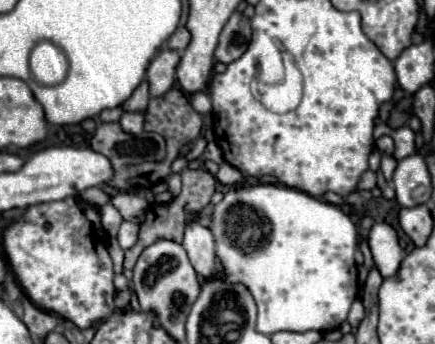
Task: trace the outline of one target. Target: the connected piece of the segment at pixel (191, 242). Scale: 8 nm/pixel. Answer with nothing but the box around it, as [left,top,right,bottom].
[181,219,215,279]

